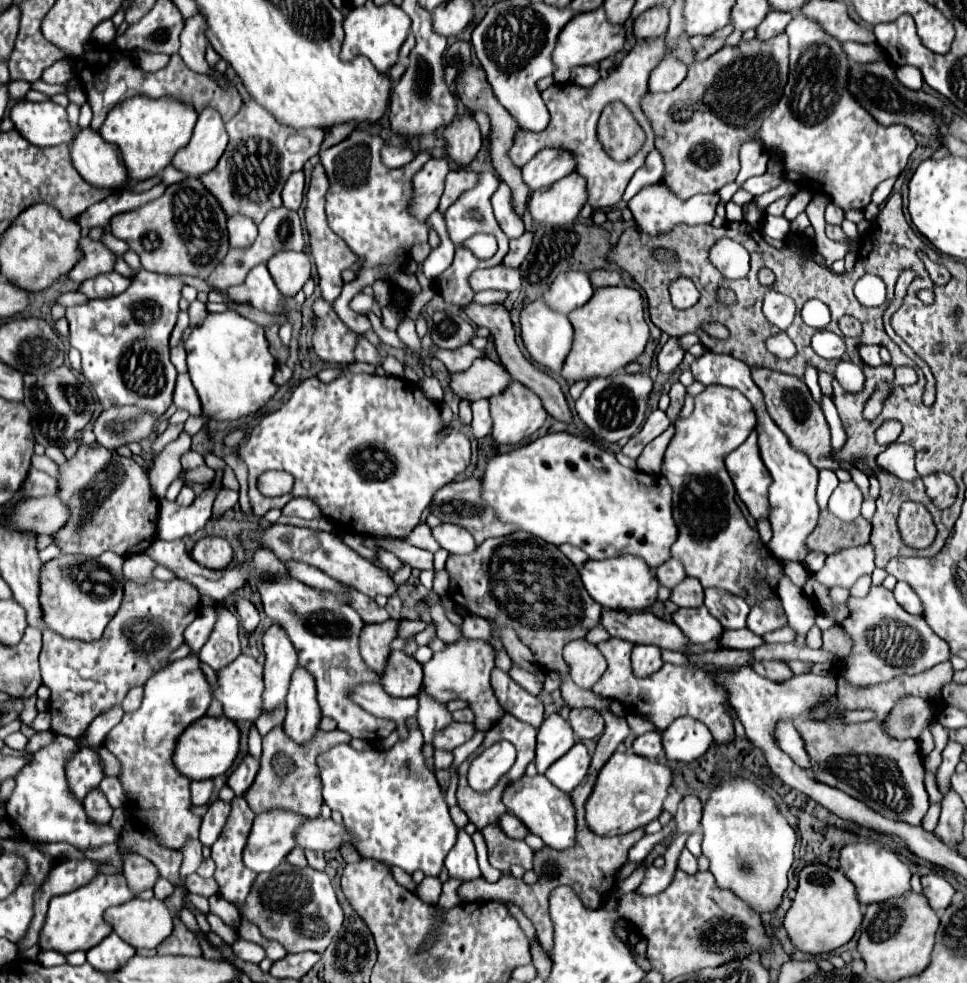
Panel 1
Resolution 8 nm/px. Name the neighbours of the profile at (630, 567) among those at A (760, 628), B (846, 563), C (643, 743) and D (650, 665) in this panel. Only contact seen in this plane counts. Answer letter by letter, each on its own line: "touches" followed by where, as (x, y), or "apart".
A: apart
B: apart
C: apart
D: apart

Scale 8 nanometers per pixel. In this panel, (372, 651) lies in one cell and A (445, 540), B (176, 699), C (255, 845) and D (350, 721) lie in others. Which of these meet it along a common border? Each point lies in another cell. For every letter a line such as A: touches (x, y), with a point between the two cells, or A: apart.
A: apart
B: apart
C: apart
D: touches (361, 655)

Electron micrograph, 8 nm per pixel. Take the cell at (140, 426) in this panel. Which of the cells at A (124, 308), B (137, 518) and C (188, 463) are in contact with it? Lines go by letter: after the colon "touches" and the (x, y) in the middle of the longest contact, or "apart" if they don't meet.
A: touches (133, 405)
B: touches (105, 447)
C: apart

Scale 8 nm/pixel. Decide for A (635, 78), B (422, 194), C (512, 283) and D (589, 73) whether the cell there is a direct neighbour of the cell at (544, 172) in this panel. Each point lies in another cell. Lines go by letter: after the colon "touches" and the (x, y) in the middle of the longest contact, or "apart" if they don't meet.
A: touches (553, 147)
B: apart
C: apart
D: apart

